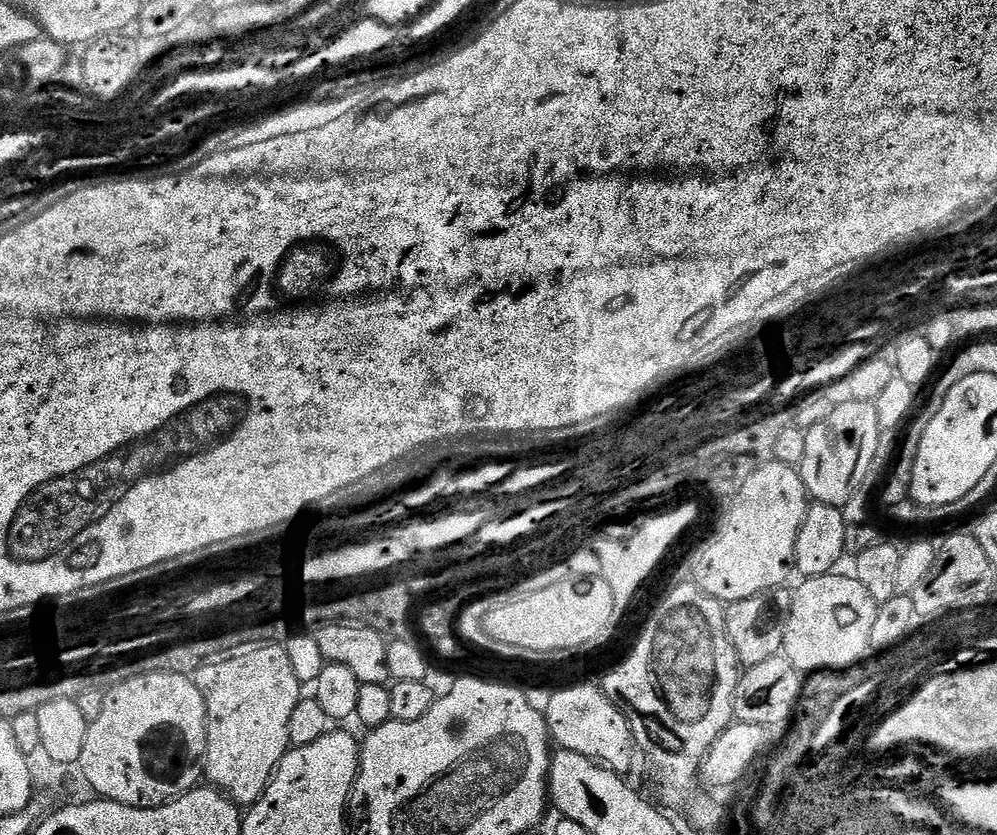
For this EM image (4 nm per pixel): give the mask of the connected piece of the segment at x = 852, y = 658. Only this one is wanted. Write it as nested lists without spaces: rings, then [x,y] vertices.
[[[829,574],[813,576],[803,581],[800,589],[795,589],[792,598],[792,607],[787,609],[784,621],[783,655],[802,674],[819,672],[821,668],[851,668],[859,664],[870,652],[870,632],[874,627],[877,605],[874,598],[866,591],[866,586],[856,580],[855,575],[840,576]]]

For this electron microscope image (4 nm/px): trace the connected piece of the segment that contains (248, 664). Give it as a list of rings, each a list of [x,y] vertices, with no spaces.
[[[279,643],[269,644],[252,644],[242,646],[240,649],[230,650],[227,655],[213,656],[207,660],[204,665],[194,674],[194,679],[198,690],[202,694],[202,698],[206,702],[206,710],[208,711],[208,749],[204,755],[204,776],[207,783],[213,788],[219,788],[224,795],[228,796],[238,806],[251,806],[259,800],[260,796],[266,790],[266,786],[272,780],[272,776],[276,773],[277,766],[282,762],[282,758],[288,753],[288,731],[290,730],[290,714],[294,714],[294,706],[298,706],[298,702],[302,698],[302,683],[294,674],[294,668],[290,664],[290,658],[287,657],[287,650]]]

